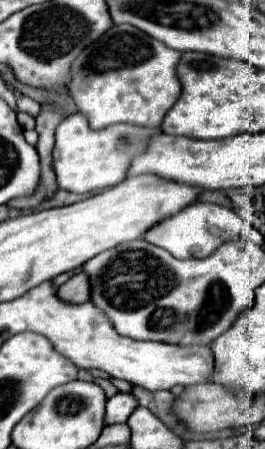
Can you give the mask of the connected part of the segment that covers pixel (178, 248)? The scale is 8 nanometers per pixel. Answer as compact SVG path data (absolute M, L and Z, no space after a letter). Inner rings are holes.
M193 202L191 206L185 206L177 214L151 226L143 234L143 238L171 252L175 258L205 258L207 254L215 252L219 244L235 238L239 234L239 228L241 228L241 218L231 208L225 208L213 202Z

